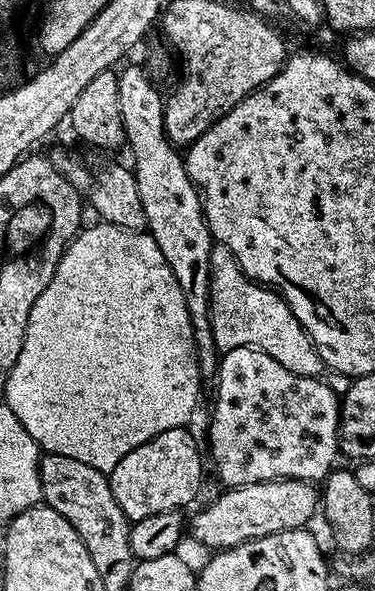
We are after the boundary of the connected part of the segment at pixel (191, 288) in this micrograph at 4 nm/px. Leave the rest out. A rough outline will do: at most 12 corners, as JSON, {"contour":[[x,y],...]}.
{"contour":[[137,64],[117,72],[145,228],[183,290],[202,377],[211,250],[201,189],[165,134],[165,100]]}

